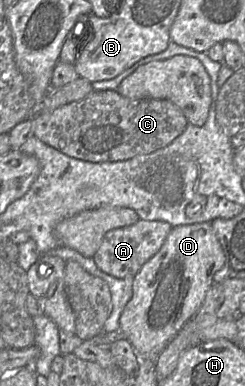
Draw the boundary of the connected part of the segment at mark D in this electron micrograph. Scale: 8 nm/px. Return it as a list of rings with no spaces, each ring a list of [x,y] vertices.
[[[211,222],[173,227],[161,249],[133,276],[133,294],[119,319],[119,332],[133,346],[140,358],[156,359],[183,325],[200,309],[213,283],[213,275],[225,263],[223,248]]]

